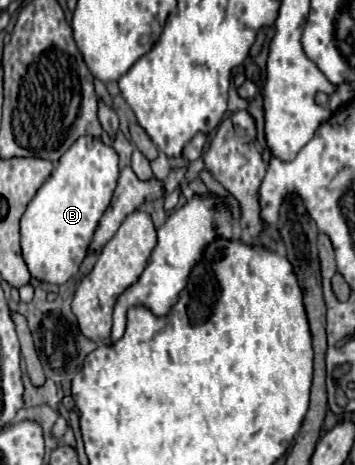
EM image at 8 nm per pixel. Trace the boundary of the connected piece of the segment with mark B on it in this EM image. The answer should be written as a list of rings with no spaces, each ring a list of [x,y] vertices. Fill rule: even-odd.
[[[78,139],[58,161],[48,181],[28,203],[20,221],[22,255],[32,277],[62,285],[78,273],[96,223],[104,215],[118,181],[118,155],[100,139]]]

